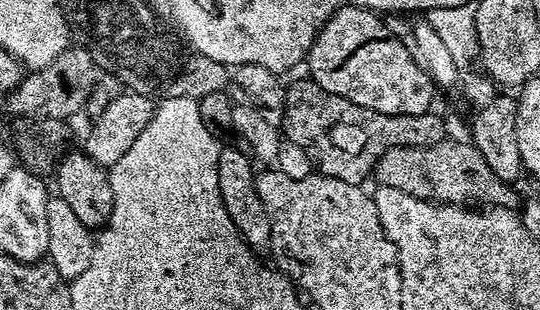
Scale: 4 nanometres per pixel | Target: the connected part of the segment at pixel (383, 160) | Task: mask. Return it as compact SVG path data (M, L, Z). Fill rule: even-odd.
M445 137L432 147L388 147L376 163L374 179L377 179L375 182L381 187L398 189L433 203L487 205L507 209L517 206L513 188L490 173L486 157L478 153L476 146L470 141L459 143L452 137Z

